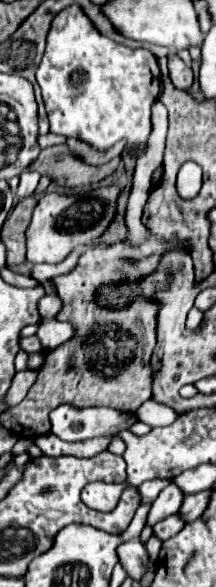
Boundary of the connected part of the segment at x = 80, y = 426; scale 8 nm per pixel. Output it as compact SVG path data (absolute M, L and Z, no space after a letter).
M62 405L50 413L52 433L62 441L86 441L102 435L116 435L138 421L136 413L114 411L112 407L74 407Z

